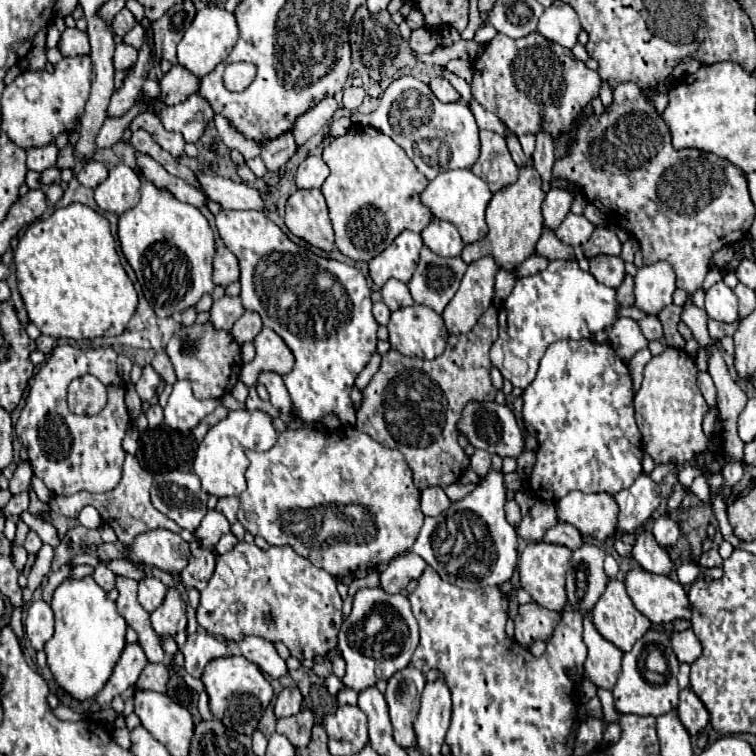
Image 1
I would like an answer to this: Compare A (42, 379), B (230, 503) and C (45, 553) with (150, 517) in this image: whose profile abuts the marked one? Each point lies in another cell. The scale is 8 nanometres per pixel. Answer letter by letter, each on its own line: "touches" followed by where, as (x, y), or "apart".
A: touches (97, 492)
B: apart
C: apart

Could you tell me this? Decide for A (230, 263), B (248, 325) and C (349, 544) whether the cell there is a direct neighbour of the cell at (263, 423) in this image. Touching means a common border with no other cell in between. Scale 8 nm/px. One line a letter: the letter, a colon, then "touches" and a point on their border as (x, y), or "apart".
A: apart
B: apart
C: touches (249, 462)

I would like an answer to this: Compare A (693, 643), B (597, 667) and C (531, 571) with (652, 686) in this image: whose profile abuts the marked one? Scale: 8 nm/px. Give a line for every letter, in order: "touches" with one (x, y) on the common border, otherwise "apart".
A: touches (673, 650)
B: touches (620, 671)
C: apart

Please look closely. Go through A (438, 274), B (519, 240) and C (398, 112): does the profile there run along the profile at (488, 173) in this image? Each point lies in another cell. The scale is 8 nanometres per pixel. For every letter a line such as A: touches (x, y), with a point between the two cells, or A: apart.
A: apart
B: touches (508, 184)
C: touches (479, 148)

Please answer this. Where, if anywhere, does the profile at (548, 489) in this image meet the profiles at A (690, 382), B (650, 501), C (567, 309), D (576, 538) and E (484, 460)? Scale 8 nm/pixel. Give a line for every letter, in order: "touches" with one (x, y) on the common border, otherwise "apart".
A: touches (636, 423)
B: touches (630, 485)
C: touches (544, 353)
D: apart
E: apart

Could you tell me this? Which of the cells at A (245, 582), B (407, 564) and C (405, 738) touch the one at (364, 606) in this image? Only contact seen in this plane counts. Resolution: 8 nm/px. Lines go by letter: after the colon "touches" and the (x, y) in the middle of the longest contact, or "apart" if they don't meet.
A: touches (338, 633)
B: touches (387, 592)
C: touches (398, 670)

